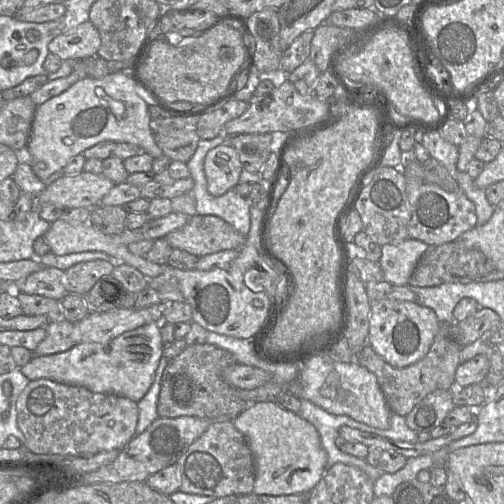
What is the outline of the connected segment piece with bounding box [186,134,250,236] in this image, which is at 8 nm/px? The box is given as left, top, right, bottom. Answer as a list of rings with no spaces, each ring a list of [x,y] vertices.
[[[219,134],[213,139],[200,139],[197,149],[186,163],[194,180],[193,195],[198,215],[218,216],[237,231],[247,236],[250,230],[250,205],[231,188],[221,196],[213,196],[207,190],[204,159],[209,150],[229,140],[229,135]]]

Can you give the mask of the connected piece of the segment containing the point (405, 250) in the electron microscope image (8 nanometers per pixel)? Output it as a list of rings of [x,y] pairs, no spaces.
[[[408,238],[398,243],[381,246],[379,265],[383,280],[394,286],[407,285],[416,265],[428,245],[420,240]]]

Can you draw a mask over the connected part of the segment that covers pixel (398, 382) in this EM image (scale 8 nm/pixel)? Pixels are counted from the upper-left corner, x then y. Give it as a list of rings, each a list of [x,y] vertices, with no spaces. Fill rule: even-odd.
[[[440,323],[440,329],[429,351],[418,362],[396,368],[379,356],[370,345],[365,345],[356,355],[356,362],[372,372],[378,381],[391,412],[406,416],[416,404],[437,390],[450,390],[455,384],[455,372],[460,364],[462,347],[448,333],[449,323]]]

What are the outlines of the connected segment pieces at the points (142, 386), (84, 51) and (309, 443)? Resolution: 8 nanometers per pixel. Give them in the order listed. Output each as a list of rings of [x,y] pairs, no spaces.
[[[161,322],[146,324],[117,336],[107,344],[81,342],[65,352],[33,355],[20,371],[30,381],[48,379],[80,386],[93,393],[122,396],[138,403],[149,390],[163,354],[160,325]]]
[[[90,21],[83,22],[65,34],[55,37],[48,45],[50,53],[62,61],[92,59],[97,56],[101,38]]]
[[[275,402],[256,403],[241,412],[233,420],[233,424],[246,438],[253,456],[254,494],[308,494],[328,469],[327,453],[316,428]]]

